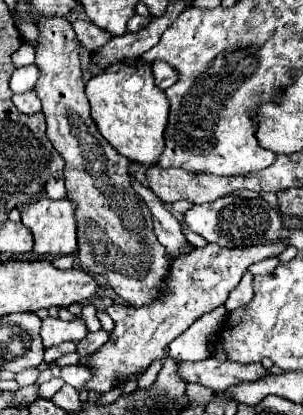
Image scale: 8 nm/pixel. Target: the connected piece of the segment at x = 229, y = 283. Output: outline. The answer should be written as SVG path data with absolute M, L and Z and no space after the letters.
M208 244L206 248L196 248L184 258L172 260L172 272L166 282L166 292L154 304L146 308L130 308L114 304L106 308L116 328L110 340L88 360L88 366L94 370L92 382L88 382L86 390L106 392L120 378L128 378L132 374L144 372L152 360L162 360L166 354L166 346L180 336L188 326L192 326L202 314L222 306L228 294L238 286L242 274L250 264L272 258L280 254L286 244L262 244L258 248L220 248L218 244Z

